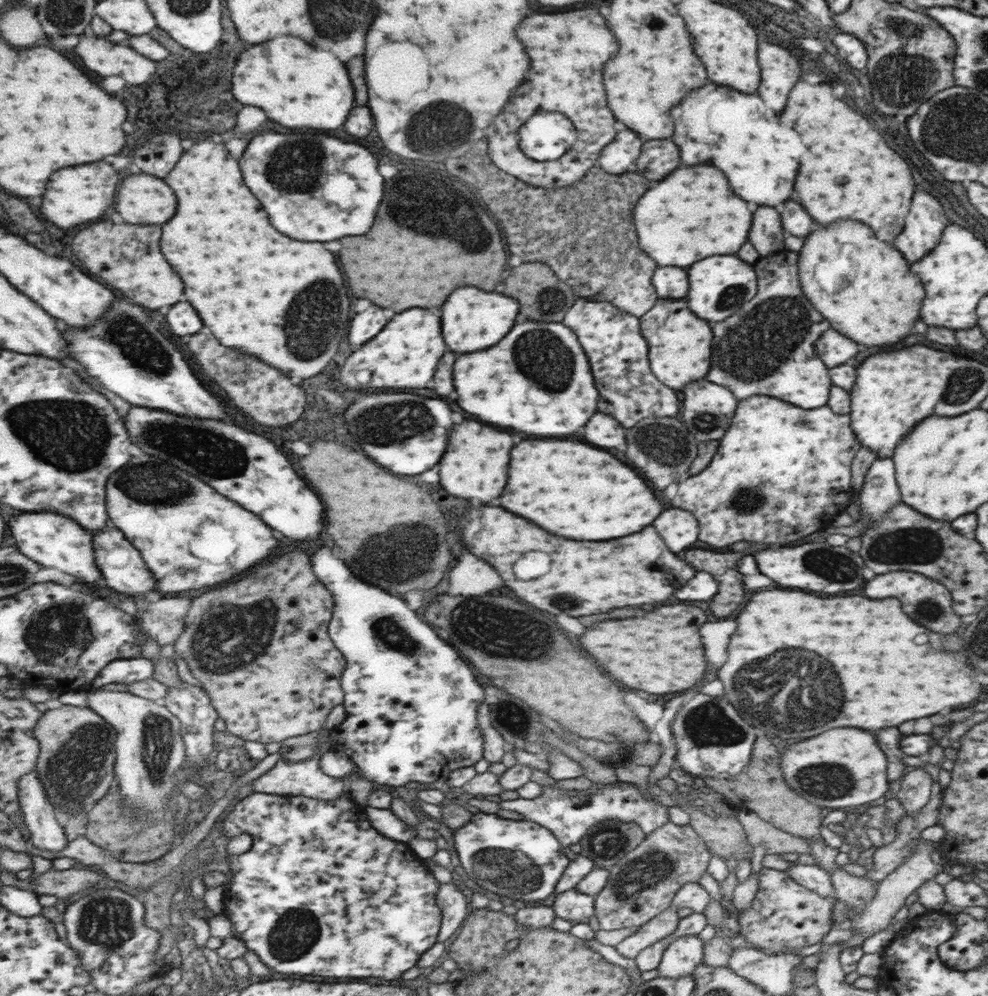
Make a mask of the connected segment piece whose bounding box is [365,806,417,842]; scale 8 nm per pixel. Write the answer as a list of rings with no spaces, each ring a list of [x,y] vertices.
[[[367,806],[365,814],[369,814],[367,822],[373,826],[373,830],[385,838],[393,838],[397,842],[409,842],[411,838],[417,838],[415,828],[405,824],[403,820],[399,820],[391,810]]]

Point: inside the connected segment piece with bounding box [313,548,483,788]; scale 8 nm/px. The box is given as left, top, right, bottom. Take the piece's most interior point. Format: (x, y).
(435, 731)

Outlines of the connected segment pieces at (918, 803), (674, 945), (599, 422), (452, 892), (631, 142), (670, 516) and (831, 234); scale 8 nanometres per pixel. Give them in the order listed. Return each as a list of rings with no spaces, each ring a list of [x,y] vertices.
[[[925,768],[907,770],[899,782],[899,792],[895,794],[895,800],[899,806],[903,806],[905,816],[917,814],[931,798],[931,786],[933,780],[925,772]]]
[[[681,936],[665,948],[661,962],[655,970],[659,972],[659,978],[677,980],[691,976],[695,968],[701,964],[703,964],[703,942],[697,936]]]
[[[593,414],[593,422],[589,422],[589,426],[585,426],[583,438],[589,444],[595,444],[599,448],[615,448],[615,446],[623,444],[625,430],[611,416]]]
[[[441,884],[437,890],[437,904],[441,908],[441,942],[447,940],[457,928],[461,928],[461,922],[469,916],[465,896],[461,896],[461,890],[453,884]]]
[[[617,132],[617,142],[609,142],[609,146],[601,152],[597,166],[603,168],[603,172],[611,174],[611,176],[619,176],[619,174],[627,174],[631,168],[635,168],[635,160],[641,154],[641,140],[629,132]]]
[[[679,508],[665,510],[665,514],[661,514],[661,518],[653,522],[653,526],[661,530],[661,538],[665,538],[665,546],[669,546],[669,550],[673,552],[681,552],[685,548],[691,548],[695,542],[699,542],[697,538],[699,524],[685,510]]]
[[[835,222],[833,226],[827,226],[827,228],[821,228],[821,226],[815,226],[815,230],[811,230],[811,234],[807,238],[803,238],[803,248],[799,250],[801,258],[799,258],[799,266],[801,266],[801,286],[805,290],[805,294],[809,294],[809,302],[813,302],[813,306],[817,306],[817,310],[821,310],[821,314],[825,314],[825,318],[829,318],[829,322],[833,322],[833,330],[841,330],[841,334],[845,334],[847,338],[853,338],[853,342],[861,342],[863,346],[889,346],[889,344],[895,344],[895,342],[901,342],[911,326],[919,320],[919,306],[921,306],[921,300],[923,300],[923,286],[919,282],[919,278],[915,274],[909,272],[909,266],[905,264],[903,256],[891,248],[889,244],[885,242],[879,242],[873,232],[859,224],[859,222]]]

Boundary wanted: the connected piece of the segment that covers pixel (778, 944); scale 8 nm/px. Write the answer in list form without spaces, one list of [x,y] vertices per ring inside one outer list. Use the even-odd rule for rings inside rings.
[[[763,868],[759,872],[759,890],[751,902],[751,908],[737,914],[739,934],[743,934],[749,942],[761,948],[761,952],[777,952],[781,954],[787,946],[803,948],[823,940],[825,934],[839,928],[839,924],[831,922],[831,908],[835,908],[837,898],[823,898],[809,888],[797,884],[787,872]]]

